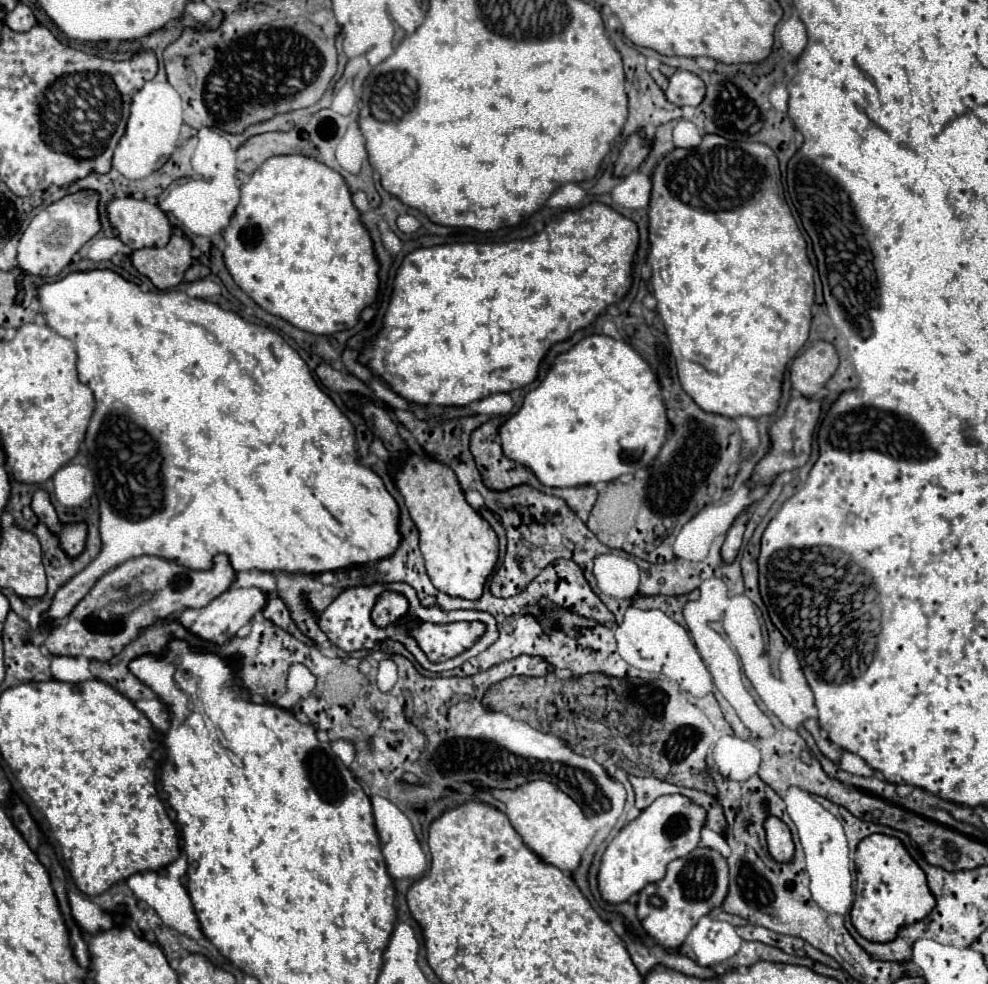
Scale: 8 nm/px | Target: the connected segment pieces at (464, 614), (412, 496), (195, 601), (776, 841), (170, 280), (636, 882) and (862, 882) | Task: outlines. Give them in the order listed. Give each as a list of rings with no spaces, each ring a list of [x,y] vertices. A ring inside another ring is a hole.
[[[373,583],[373,585],[359,585],[359,587],[347,587],[345,591],[341,591],[331,603],[329,607],[317,617],[317,623],[321,627],[321,631],[329,637],[331,643],[335,643],[339,649],[351,653],[351,651],[359,651],[359,649],[373,649],[377,643],[385,641],[385,639],[393,639],[393,641],[399,641],[407,647],[407,651],[419,661],[419,665],[427,671],[433,671],[433,673],[441,673],[441,671],[447,671],[447,669],[453,669],[453,667],[459,667],[463,661],[479,655],[481,651],[485,651],[491,643],[495,643],[495,637],[499,635],[497,633],[497,625],[495,625],[495,617],[489,615],[489,613],[483,613],[483,611],[443,611],[439,607],[423,607],[417,599],[417,593],[411,585],[407,583]],[[383,591],[397,591],[397,593],[403,593],[409,601],[411,601],[411,617],[415,619],[421,619],[421,621],[435,621],[435,623],[455,623],[455,621],[487,621],[487,629],[485,633],[473,643],[473,647],[469,647],[467,651],[463,651],[461,655],[449,659],[449,661],[443,661],[443,663],[431,663],[427,661],[427,657],[423,657],[423,651],[415,645],[415,639],[407,637],[407,631],[401,627],[401,625],[393,625],[393,627],[387,627],[387,629],[379,629],[373,625],[371,621],[371,605],[375,605],[379,593]]]
[[[409,453],[407,457],[395,457],[395,459],[403,461],[403,467],[395,471],[395,483],[397,483],[397,487],[405,499],[405,505],[409,509],[413,523],[419,529],[419,547],[421,547],[421,553],[425,557],[425,567],[427,567],[427,575],[431,579],[431,583],[435,585],[435,589],[439,589],[441,593],[447,593],[451,597],[481,599],[487,577],[493,573],[495,563],[499,559],[499,543],[497,543],[495,531],[465,501],[465,493],[459,487],[455,473],[451,469],[447,469],[447,465],[441,465],[435,459],[429,459],[429,463],[425,463],[423,459],[419,459],[413,453]]]
[[[219,553],[213,557],[213,567],[207,571],[193,571],[175,561],[153,555],[143,555],[121,563],[105,573],[93,589],[75,605],[67,621],[53,627],[45,637],[45,647],[51,655],[83,655],[93,661],[109,661],[123,647],[137,637],[143,627],[157,619],[171,617],[181,607],[205,607],[217,595],[225,593],[235,581],[235,569],[229,557]]]
[[[769,815],[765,819],[763,827],[765,827],[765,833],[767,833],[767,847],[769,847],[771,857],[777,863],[789,863],[795,855],[795,843],[793,843],[789,827],[773,815]]]
[[[173,235],[171,241],[161,249],[147,247],[135,251],[131,255],[131,261],[139,273],[147,275],[153,281],[155,287],[171,289],[183,281],[185,271],[191,267],[191,249],[193,243],[187,237]]]
[[[683,795],[657,797],[647,809],[641,811],[635,821],[625,825],[619,835],[607,845],[597,875],[601,897],[611,905],[625,903],[645,885],[663,879],[667,865],[673,859],[685,857],[697,847],[705,817],[705,809]]]
[[[881,833],[865,837],[857,845],[855,867],[857,889],[851,907],[851,923],[867,941],[889,943],[897,937],[901,927],[913,925],[933,911],[935,897],[927,885],[927,877],[897,837]]]

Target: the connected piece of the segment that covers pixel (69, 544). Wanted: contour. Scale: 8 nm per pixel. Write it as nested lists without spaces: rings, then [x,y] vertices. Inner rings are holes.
[[[83,523],[67,525],[67,529],[63,529],[63,533],[59,533],[59,537],[63,537],[63,549],[67,549],[67,553],[71,553],[71,557],[75,557],[75,553],[83,551],[83,541],[87,539],[87,525],[83,525]]]

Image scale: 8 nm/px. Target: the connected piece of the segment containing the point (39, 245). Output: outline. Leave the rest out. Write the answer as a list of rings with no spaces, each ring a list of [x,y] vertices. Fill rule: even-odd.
[[[77,191],[65,195],[63,199],[47,205],[39,215],[33,217],[29,227],[25,229],[19,241],[19,269],[33,275],[55,277],[61,273],[65,265],[69,265],[71,257],[101,231],[99,221],[99,193],[97,191]]]

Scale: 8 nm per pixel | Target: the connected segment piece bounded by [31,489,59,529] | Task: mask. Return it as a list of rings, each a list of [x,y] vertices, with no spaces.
[[[39,489],[35,495],[33,495],[33,503],[31,503],[35,515],[49,527],[49,529],[59,529],[59,519],[57,519],[57,513],[49,501],[49,495],[47,491]]]

